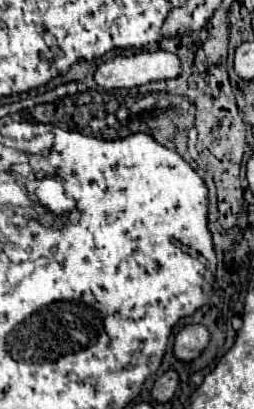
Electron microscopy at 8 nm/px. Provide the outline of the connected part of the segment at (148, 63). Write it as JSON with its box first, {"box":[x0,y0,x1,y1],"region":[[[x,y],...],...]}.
{"box":[95,51,181,89],"region":[[[141,51],[133,57],[115,57],[103,63],[95,73],[95,81],[105,89],[119,89],[177,77],[179,73],[181,65],[173,53]]]}

